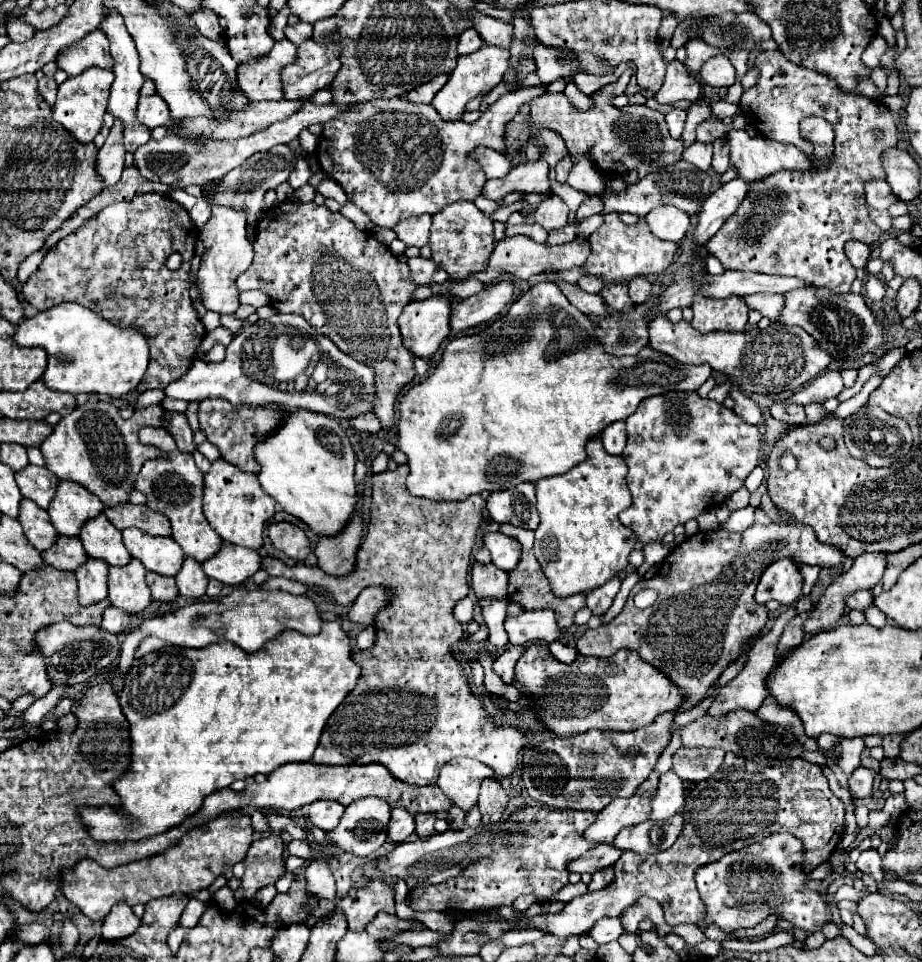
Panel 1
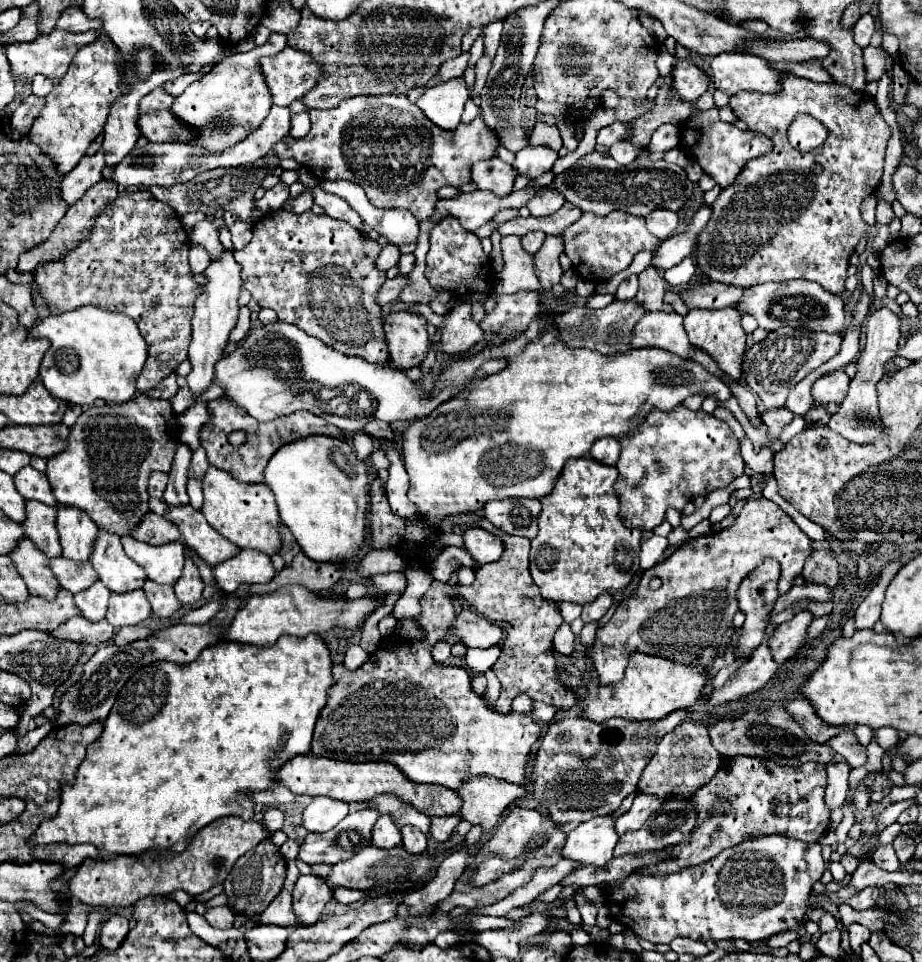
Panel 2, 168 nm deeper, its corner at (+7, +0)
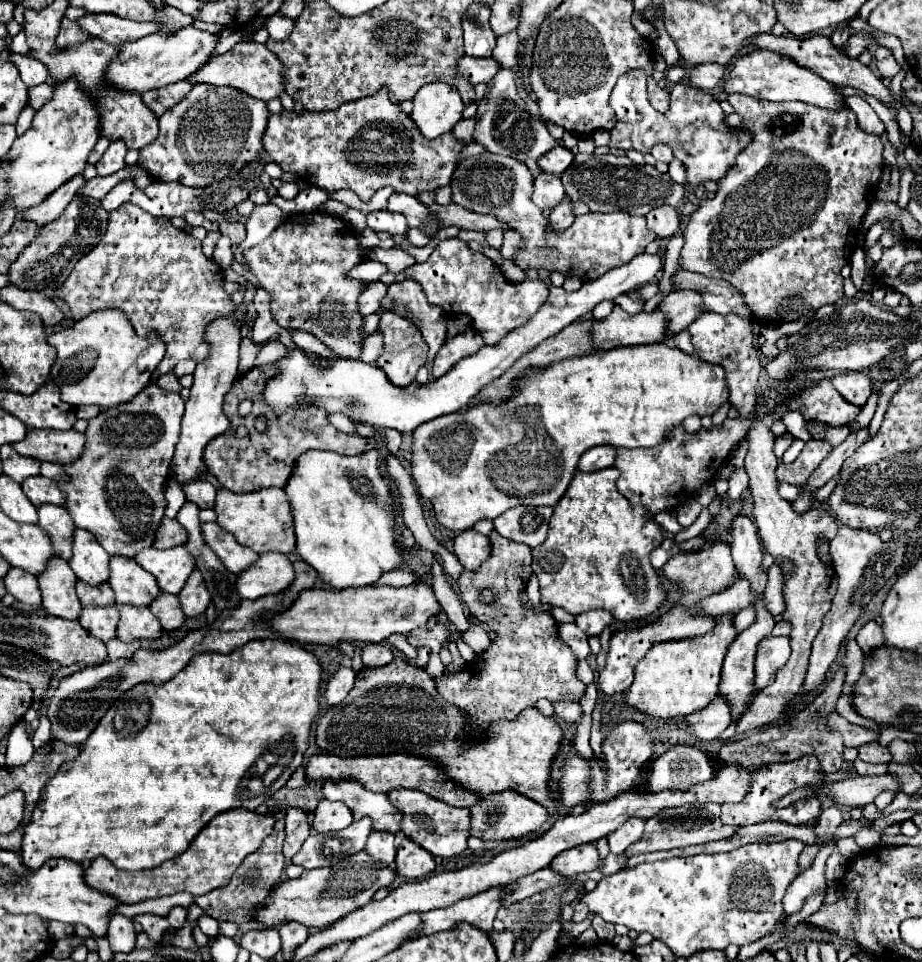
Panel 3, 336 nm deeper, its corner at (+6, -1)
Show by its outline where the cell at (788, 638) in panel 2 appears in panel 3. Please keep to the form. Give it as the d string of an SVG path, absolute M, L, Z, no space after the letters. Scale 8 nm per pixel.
M765 637L757 647L755 663L755 687L761 691L773 683L777 669L781 669L791 655L789 637Z

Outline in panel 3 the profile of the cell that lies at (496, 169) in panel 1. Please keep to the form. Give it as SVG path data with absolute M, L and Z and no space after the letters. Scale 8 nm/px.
M485 153L477 159L463 159L451 179L453 203L477 211L489 213L511 225L525 239L525 247L515 255L515 263L521 269L557 269L565 277L579 277L583 281L597 279L609 269L621 267L631 261L635 255L643 253L645 247L657 239L653 231L647 229L645 217L633 217L625 211L615 211L609 215L603 213L585 213L575 219L575 223L563 233L547 233L547 219L541 209L533 205L533 177L529 169L515 161L513 157Z

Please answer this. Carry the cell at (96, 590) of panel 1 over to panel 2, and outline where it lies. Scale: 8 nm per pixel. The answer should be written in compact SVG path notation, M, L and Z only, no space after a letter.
M98 580L92 588L88 588L88 592L74 594L74 604L78 606L80 614L82 614L86 620L90 620L90 622L100 622L100 620L104 620L104 616L106 616L108 598L110 598L108 588L104 588L104 584L100 584L100 580Z

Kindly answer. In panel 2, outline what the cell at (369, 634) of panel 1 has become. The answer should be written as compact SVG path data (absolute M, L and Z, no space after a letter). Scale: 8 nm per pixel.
M354 644L354 646L348 648L348 652L346 652L346 656L344 656L344 666L346 666L348 670L356 670L356 668L360 668L366 660L368 660L368 654L366 654L358 644Z

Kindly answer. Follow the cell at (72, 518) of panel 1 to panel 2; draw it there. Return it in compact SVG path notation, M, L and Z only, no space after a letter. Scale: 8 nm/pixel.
M60 508L56 528L60 534L60 544L64 548L62 554L68 560L90 560L98 528L96 524L92 524L92 520L88 520L88 516L84 516L84 512L80 512L78 508Z

